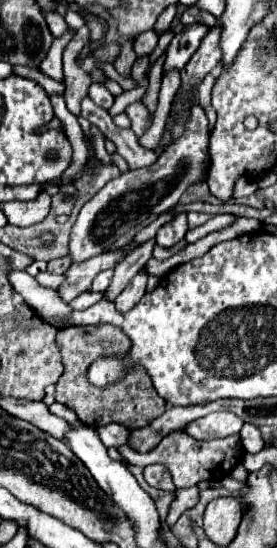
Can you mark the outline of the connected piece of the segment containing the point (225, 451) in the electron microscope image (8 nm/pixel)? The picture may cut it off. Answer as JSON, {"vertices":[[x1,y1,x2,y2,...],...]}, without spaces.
{"vertices":[[174,431,168,433,168,437,164,437,164,441,160,441,160,445,156,449,150,449,148,453,140,453,130,445,120,445,118,451,130,465,138,465,138,467,146,467,152,463,164,465,170,471,174,485,182,489,182,487,194,487,202,479,218,481,230,475,230,471,236,467,238,455,242,453,242,443,238,435,230,435,226,439,214,439,214,441,196,441,186,431]]}

